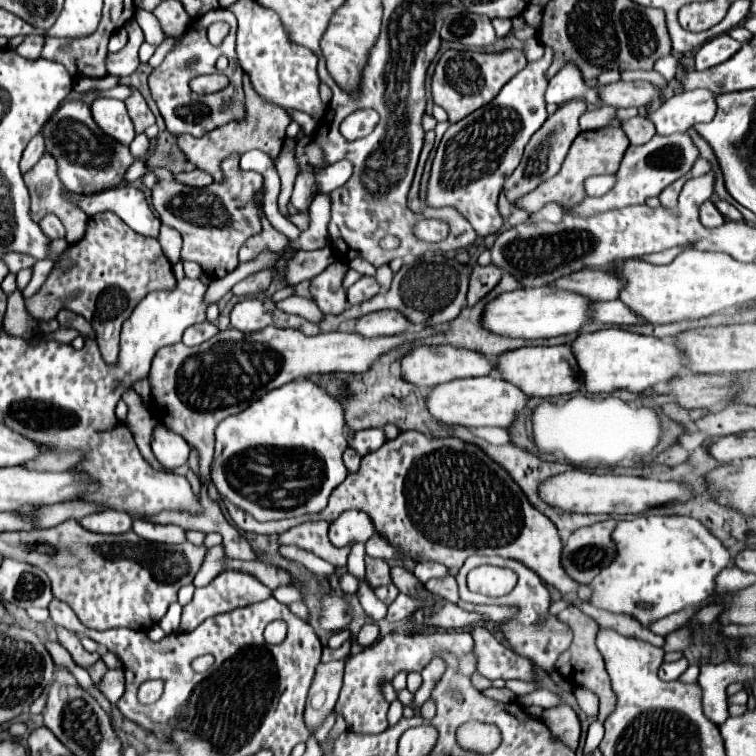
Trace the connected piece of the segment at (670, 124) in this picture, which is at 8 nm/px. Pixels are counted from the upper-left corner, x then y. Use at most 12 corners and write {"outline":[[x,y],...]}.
{"outline":[[707,89],[667,99],[648,118],[659,135],[685,133],[715,115]]}

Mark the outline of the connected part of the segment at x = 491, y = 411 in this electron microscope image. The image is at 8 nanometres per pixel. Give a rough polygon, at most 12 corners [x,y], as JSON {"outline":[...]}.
{"outline":[[501,377],[433,387],[447,425],[509,427],[529,395]]}

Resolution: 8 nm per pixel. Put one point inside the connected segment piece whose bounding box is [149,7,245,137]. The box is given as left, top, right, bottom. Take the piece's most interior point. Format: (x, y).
(184, 111)

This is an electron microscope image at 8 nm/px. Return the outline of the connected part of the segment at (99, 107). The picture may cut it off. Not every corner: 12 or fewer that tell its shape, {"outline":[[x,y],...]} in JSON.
{"outline":[[95,99],[93,119],[109,137],[133,141],[133,123],[123,101]]}

